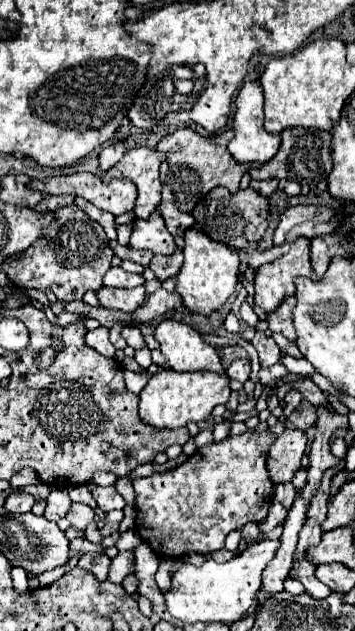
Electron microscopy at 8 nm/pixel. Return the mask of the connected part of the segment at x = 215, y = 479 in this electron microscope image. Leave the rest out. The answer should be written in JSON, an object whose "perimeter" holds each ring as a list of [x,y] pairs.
{"perimeter":[[[269,430],[257,434],[257,432],[245,432],[241,436],[229,436],[219,444],[205,446],[197,450],[187,462],[181,466],[153,474],[147,478],[135,478],[133,488],[137,494],[137,518],[135,528],[143,542],[147,542],[157,556],[185,556],[189,552],[215,552],[225,546],[225,538],[231,530],[243,528],[247,522],[261,522],[269,506],[273,502],[273,482],[267,474],[267,454],[269,446],[273,444],[277,436]]]}

